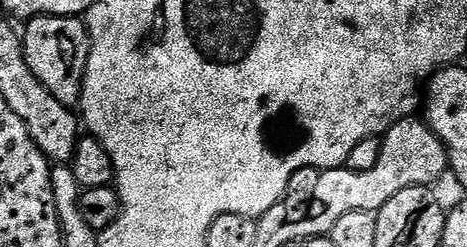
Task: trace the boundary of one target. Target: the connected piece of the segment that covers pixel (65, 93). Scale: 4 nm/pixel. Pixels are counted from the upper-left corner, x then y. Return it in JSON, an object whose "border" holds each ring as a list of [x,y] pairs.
{"border":[[[81,16],[32,17],[25,25],[22,50],[28,67],[32,67],[32,75],[36,75],[36,79],[40,79],[60,103],[77,106],[82,99],[82,80],[90,54],[90,34],[86,32],[85,20]]]}

